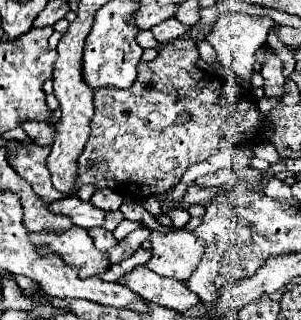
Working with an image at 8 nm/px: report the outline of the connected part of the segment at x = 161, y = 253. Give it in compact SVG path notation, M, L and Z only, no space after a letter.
M154 230L150 242L152 242L150 268L162 276L170 276L182 282L186 282L188 276L196 270L206 248L204 240L186 230L170 234Z

